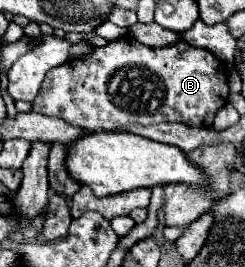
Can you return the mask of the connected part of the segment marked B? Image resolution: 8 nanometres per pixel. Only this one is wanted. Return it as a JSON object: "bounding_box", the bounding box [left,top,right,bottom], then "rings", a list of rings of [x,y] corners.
{"bounding_box":[33,36,229,130],"rings":[[[125,36],[109,42],[103,48],[95,48],[89,56],[81,56],[61,64],[47,72],[39,96],[33,100],[33,110],[45,116],[63,118],[79,128],[103,130],[117,128],[119,124],[139,122],[139,124],[161,124],[161,122],[183,122],[187,126],[209,128],[215,112],[223,108],[229,98],[227,70],[223,62],[211,52],[189,46],[187,42],[177,42],[165,48],[149,48],[139,44],[133,36]]]}

